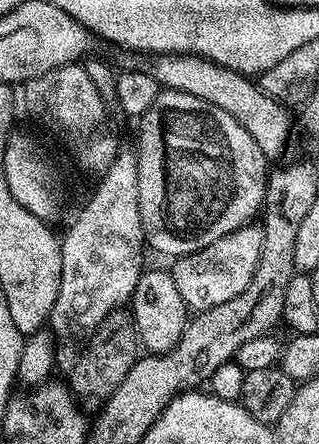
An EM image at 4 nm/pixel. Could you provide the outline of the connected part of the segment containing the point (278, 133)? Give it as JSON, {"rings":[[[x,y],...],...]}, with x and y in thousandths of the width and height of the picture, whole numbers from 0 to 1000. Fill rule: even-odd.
{"rings":[[[514,122],[492,135],[502,137],[483,149],[473,146],[470,160],[505,200],[608,212],[608,221],[633,221],[683,239],[683,248],[708,248],[708,257],[721,257],[721,266],[749,275],[771,302],[784,302],[784,311],[809,320],[809,338],[821,338],[828,351],[862,356],[887,338],[890,322],[903,315],[906,250],[818,207],[781,173],[699,153],[690,144],[636,135],[627,126]]]}

